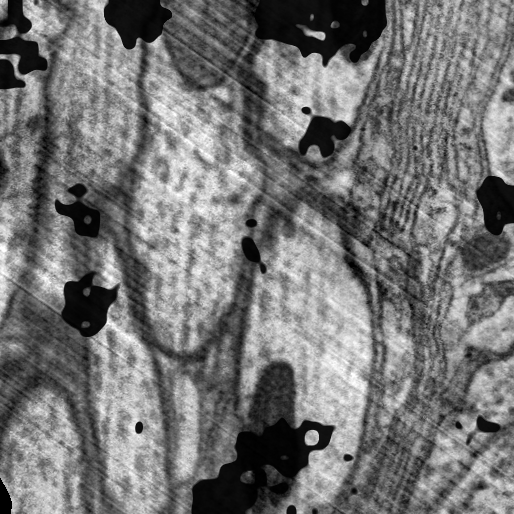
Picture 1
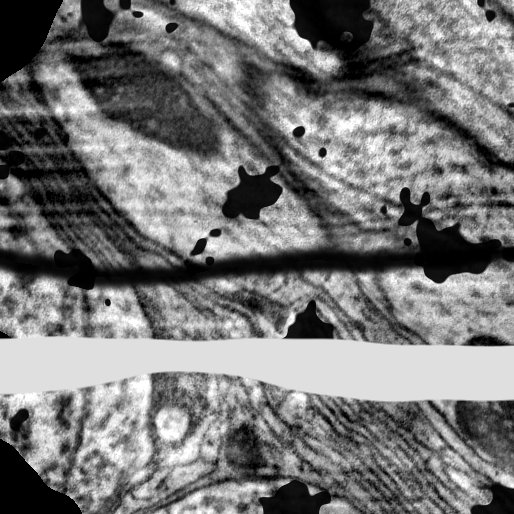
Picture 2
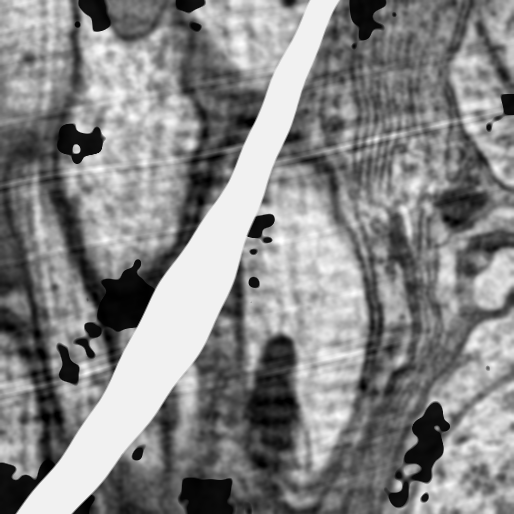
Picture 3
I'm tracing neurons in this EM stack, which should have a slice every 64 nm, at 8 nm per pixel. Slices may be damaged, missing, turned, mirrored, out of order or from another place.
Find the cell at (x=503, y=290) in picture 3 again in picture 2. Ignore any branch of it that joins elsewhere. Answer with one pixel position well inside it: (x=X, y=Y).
(x=172, y=423)

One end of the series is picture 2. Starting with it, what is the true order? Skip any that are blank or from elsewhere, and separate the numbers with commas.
2, 1, 3

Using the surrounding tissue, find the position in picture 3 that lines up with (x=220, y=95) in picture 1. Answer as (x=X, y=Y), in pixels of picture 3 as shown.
(x=151, y=44)

